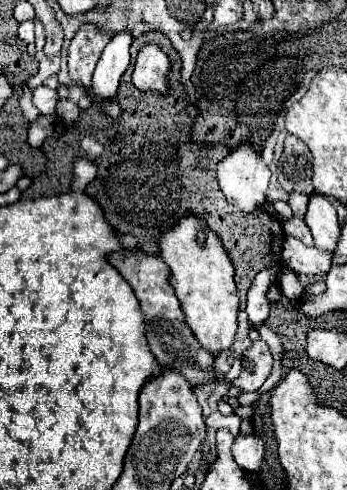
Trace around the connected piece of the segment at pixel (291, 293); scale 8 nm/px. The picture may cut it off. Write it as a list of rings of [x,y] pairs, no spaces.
[[[284,269],[284,273],[280,275],[280,289],[288,299],[298,299],[304,293],[302,283],[292,269]]]

